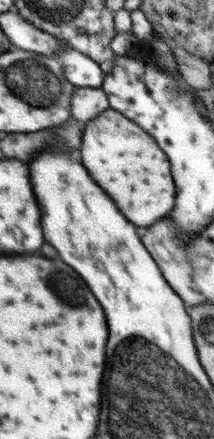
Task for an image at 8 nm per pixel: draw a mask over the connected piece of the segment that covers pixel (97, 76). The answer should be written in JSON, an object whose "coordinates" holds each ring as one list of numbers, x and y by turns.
{"coordinates":[[63,45,63,49,53,57,61,63,64,75,72,85,90,88,102,87,106,74,102,71,100,64,90,57,86,57,68,45]]}

